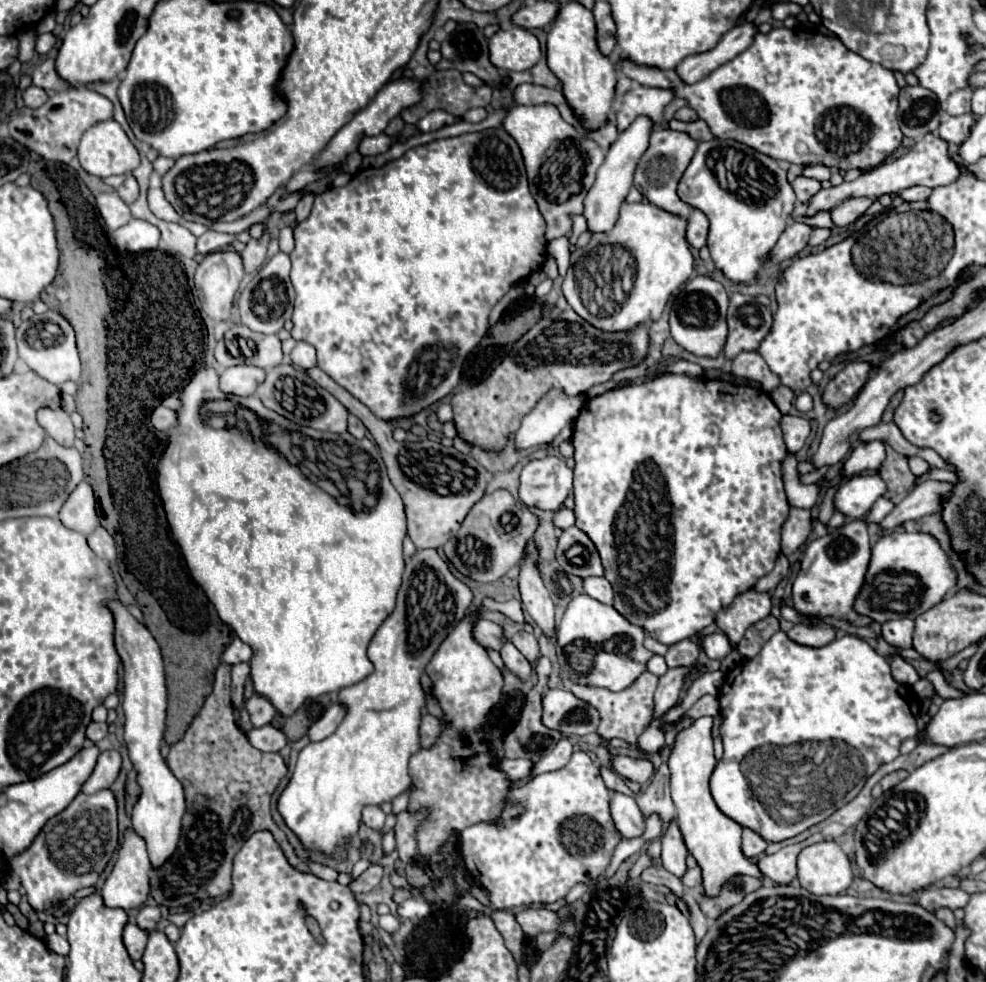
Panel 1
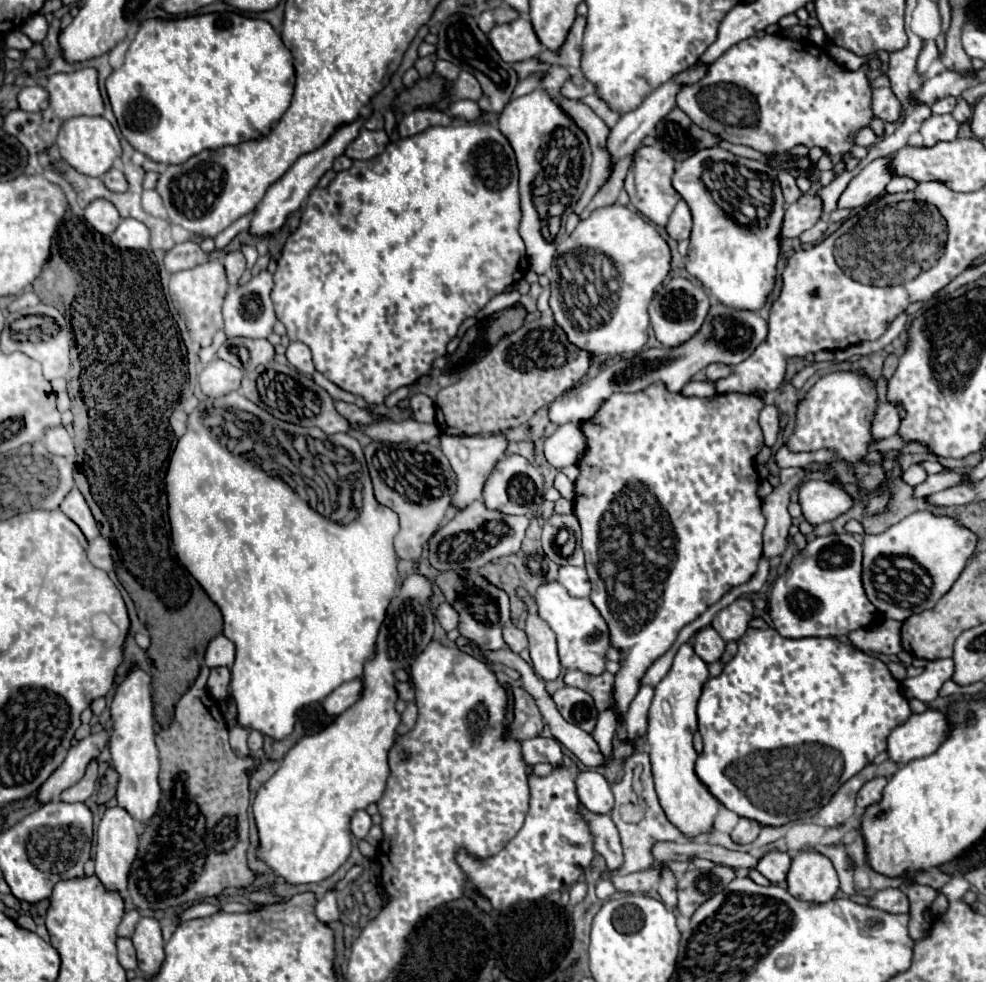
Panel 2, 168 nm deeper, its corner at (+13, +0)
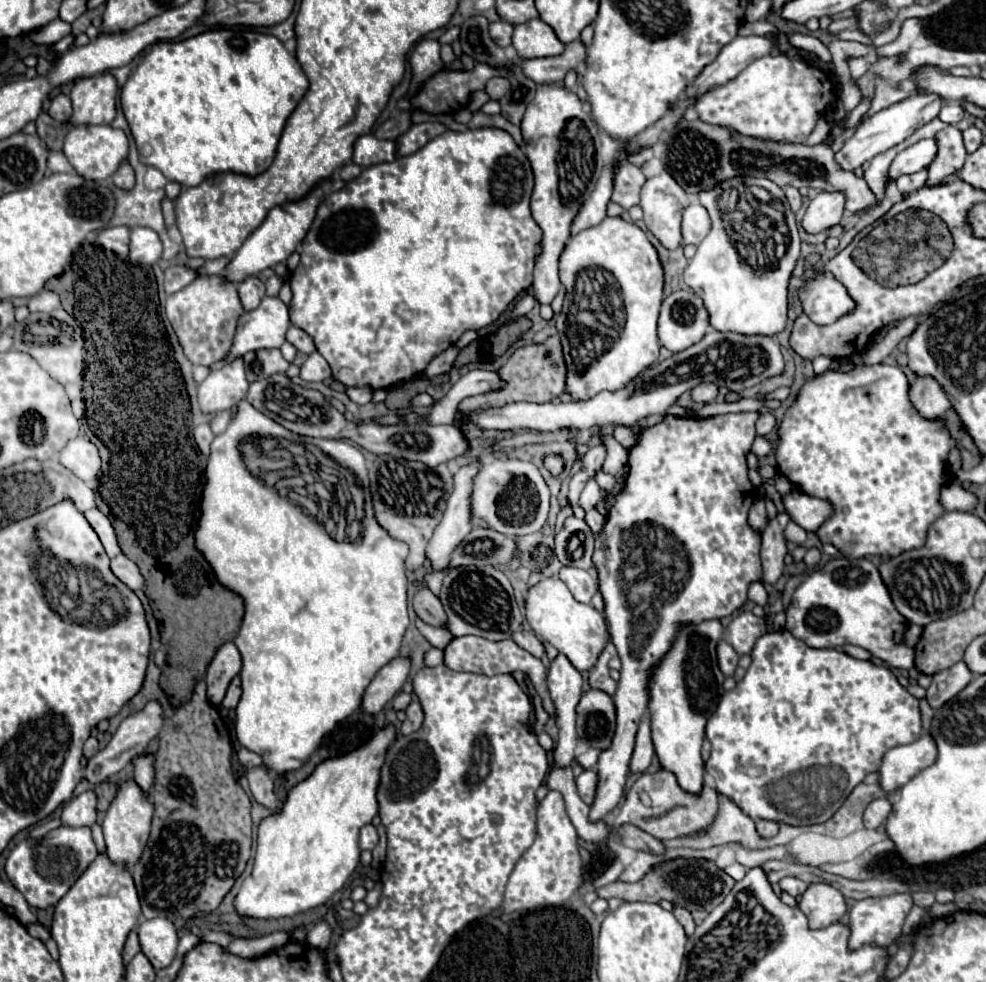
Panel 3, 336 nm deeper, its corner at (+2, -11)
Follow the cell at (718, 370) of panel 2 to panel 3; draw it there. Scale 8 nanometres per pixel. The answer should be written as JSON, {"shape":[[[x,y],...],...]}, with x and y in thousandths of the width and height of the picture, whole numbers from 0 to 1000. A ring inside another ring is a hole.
{"shape":[[[711,390],[701,396],[701,406],[705,410],[721,410],[727,404],[727,392],[725,390]]]}

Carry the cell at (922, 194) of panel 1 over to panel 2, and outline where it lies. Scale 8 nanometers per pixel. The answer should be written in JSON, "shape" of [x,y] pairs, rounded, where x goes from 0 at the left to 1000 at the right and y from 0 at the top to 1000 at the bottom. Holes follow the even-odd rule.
{"shape":[[[907,179],[907,181],[903,183],[903,187],[899,189],[899,196],[923,196],[923,193],[927,193],[927,189],[929,189],[927,183]]]}

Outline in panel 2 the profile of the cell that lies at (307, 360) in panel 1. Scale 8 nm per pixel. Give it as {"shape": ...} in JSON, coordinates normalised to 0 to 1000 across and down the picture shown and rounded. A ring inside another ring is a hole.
{"shape":[[[294,348],[294,352],[290,354],[290,365],[304,379],[308,379],[308,381],[316,381],[318,379],[314,354],[310,350],[306,350],[306,348]]]}

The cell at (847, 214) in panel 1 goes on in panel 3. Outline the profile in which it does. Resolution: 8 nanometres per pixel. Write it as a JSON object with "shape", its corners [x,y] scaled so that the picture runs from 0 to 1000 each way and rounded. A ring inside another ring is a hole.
{"shape":[[[934,142],[928,148],[914,154],[902,172],[902,186],[908,186],[912,178],[930,176],[936,170],[942,170],[946,160],[950,158],[950,142]]]}

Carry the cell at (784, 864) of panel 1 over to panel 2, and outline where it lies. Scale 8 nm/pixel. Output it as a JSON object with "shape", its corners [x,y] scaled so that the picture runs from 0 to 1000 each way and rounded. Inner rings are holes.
{"shape":[[[779,866],[767,880],[767,886],[777,892],[783,900],[791,900],[797,896],[801,884],[801,872],[799,868],[791,868],[791,866]]]}

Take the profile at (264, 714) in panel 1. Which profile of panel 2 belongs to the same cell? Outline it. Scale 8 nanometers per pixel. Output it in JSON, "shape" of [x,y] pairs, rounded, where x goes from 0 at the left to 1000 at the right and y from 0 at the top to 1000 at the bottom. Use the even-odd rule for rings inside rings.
{"shape":[[[237,739],[237,741],[233,743],[233,760],[237,762],[239,768],[243,768],[243,770],[252,770],[252,768],[254,768],[254,764],[252,764],[252,760],[249,760],[249,752],[252,752],[254,745],[256,745],[256,743],[249,741],[249,739]]]}

